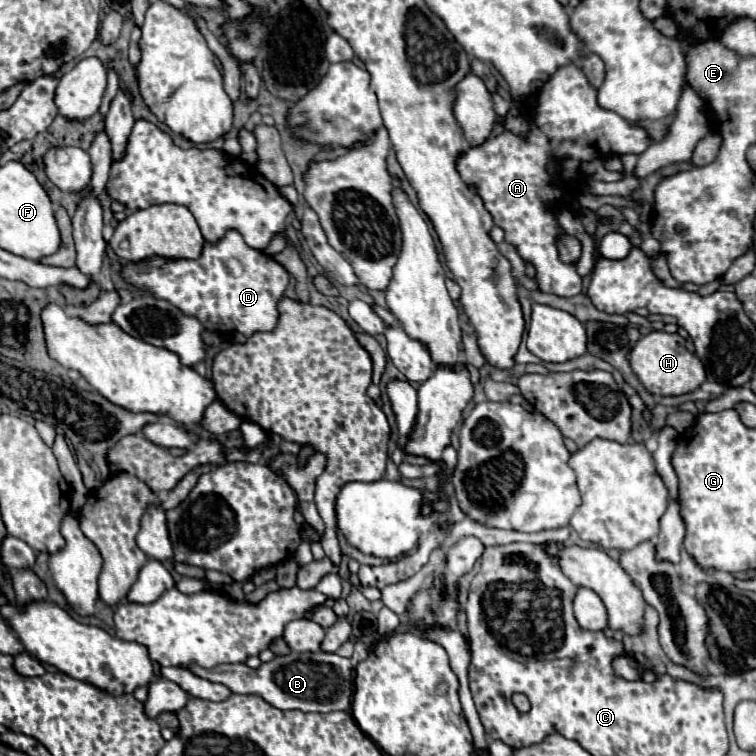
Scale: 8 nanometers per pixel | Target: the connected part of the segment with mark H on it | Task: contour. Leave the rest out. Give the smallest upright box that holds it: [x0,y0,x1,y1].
[629,331,705,395]

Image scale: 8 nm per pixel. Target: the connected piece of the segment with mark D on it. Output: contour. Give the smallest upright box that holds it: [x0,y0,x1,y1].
[119,229,289,337]

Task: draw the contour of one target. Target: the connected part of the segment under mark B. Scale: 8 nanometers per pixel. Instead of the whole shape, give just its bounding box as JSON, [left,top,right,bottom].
[191,653,357,713]

